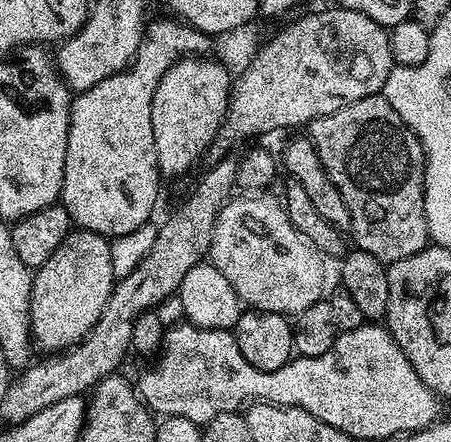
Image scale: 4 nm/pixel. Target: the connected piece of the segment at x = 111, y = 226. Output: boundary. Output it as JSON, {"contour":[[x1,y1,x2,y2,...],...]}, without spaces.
{"contour":[[202,34,200,43,194,43,194,45,176,45,176,47,170,47,170,49,162,51,162,59,141,59,138,55,135,55,134,62,125,71,117,71,112,77,92,85,92,89,79,91,71,98,68,149,66,150,66,160,64,161,64,185,62,186,60,203,61,206,66,208,66,212,70,214,71,224,75,228,83,231,95,231,97,235,117,237,124,233,132,233,132,229,140,229,145,223,151,222,152,216,150,214,153,213,154,206,158,203,158,179,160,180,158,154,154,148,154,134,152,133,152,97,156,93,156,85,160,85,160,77,164,77,164,73,176,60,187,55,209,52,211,43,211,36]]}

